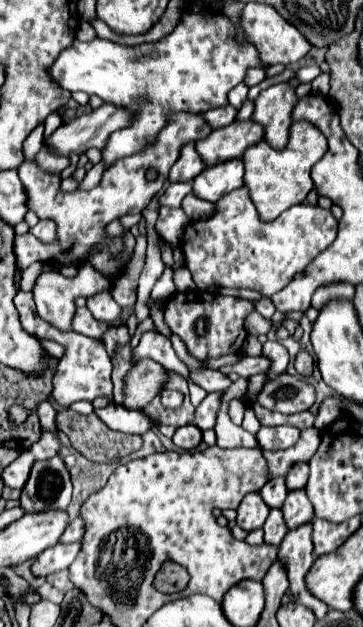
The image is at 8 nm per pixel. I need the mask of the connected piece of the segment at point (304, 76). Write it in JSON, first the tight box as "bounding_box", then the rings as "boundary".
{"bounding_box":[295,65,321,83],"boundary":[[[313,65],[313,67],[301,67],[295,77],[297,77],[297,81],[301,81],[301,83],[309,83],[312,82],[319,73],[321,73],[321,69],[319,69],[317,65]]]}

